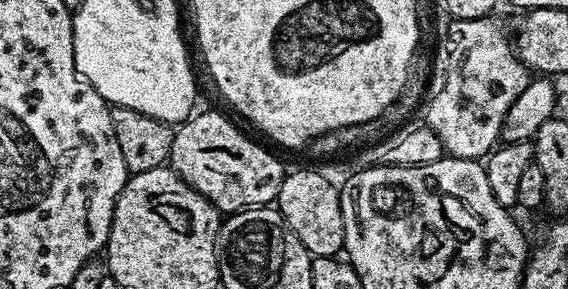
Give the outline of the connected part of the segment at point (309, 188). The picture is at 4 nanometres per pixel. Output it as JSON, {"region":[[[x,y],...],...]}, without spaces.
{"region":[[[313,169],[286,172],[279,187],[275,207],[310,255],[337,257],[342,252],[345,244],[345,224],[341,210],[341,195],[338,186],[333,186],[323,174],[316,173]]]}

